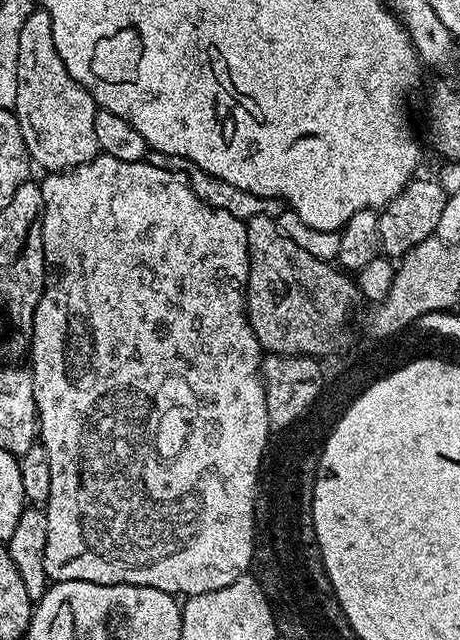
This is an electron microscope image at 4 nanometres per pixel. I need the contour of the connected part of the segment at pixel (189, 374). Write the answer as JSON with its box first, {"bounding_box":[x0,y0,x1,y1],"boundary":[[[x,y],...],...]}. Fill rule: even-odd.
{"bounding_box":[29,154,272,597],"boundary":[[[102,154],[94,156],[89,162],[72,168],[66,172],[44,175],[39,189],[43,199],[43,256],[47,259],[47,267],[53,273],[49,283],[43,289],[43,297],[33,318],[33,334],[29,353],[29,371],[33,378],[33,394],[35,409],[39,412],[37,429],[38,443],[42,444],[49,458],[49,498],[45,505],[49,522],[49,538],[45,542],[45,574],[48,581],[80,580],[94,584],[136,584],[141,587],[155,587],[157,590],[178,594],[180,597],[206,594],[213,590],[221,590],[239,576],[244,575],[252,567],[255,554],[256,518],[255,498],[260,491],[261,469],[264,467],[263,451],[267,448],[267,432],[272,431],[267,413],[267,399],[263,389],[263,377],[260,375],[263,357],[257,338],[247,321],[247,279],[249,278],[249,246],[247,245],[247,225],[242,220],[233,218],[225,210],[217,210],[209,206],[188,186],[186,179],[159,164],[151,164],[147,160],[137,162],[121,162],[121,158],[109,158]]]}

